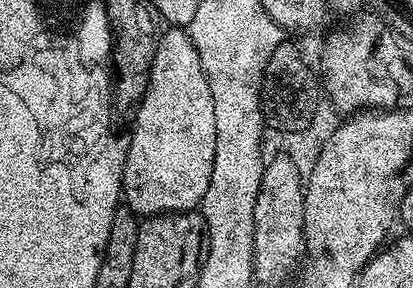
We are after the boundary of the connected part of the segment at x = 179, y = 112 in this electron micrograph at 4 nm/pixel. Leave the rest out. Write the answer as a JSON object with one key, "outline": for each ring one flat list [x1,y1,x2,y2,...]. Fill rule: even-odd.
{"outline":[[183,27,162,30,157,55,149,75,149,87,133,114,135,126,129,132,128,155,123,172,122,200,126,208,146,219,160,213,186,213,202,206,209,179,213,175,213,155,217,151,217,119,213,119,213,95,209,95,209,79,201,67,201,55,193,47,190,32]]}

